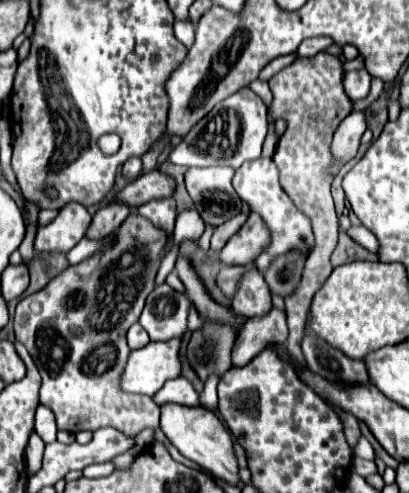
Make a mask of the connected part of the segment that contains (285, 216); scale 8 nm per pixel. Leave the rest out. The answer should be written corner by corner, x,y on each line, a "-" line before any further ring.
258,158
256,162
246,162
244,166
240,166
240,170
236,170
236,174
234,174
234,188
240,194
240,198
248,202
250,210
258,212
264,218
264,222
268,224
268,228
272,232
270,248
264,254
260,254
260,258
256,258
256,262
254,262
260,272
264,272
270,266
270,262
276,254
284,254
292,248
298,248
302,252
312,250
312,246
314,246
312,226
310,226
308,218
300,210
296,210
292,200
288,198
288,194
284,194
280,182
278,182
276,166
270,158

